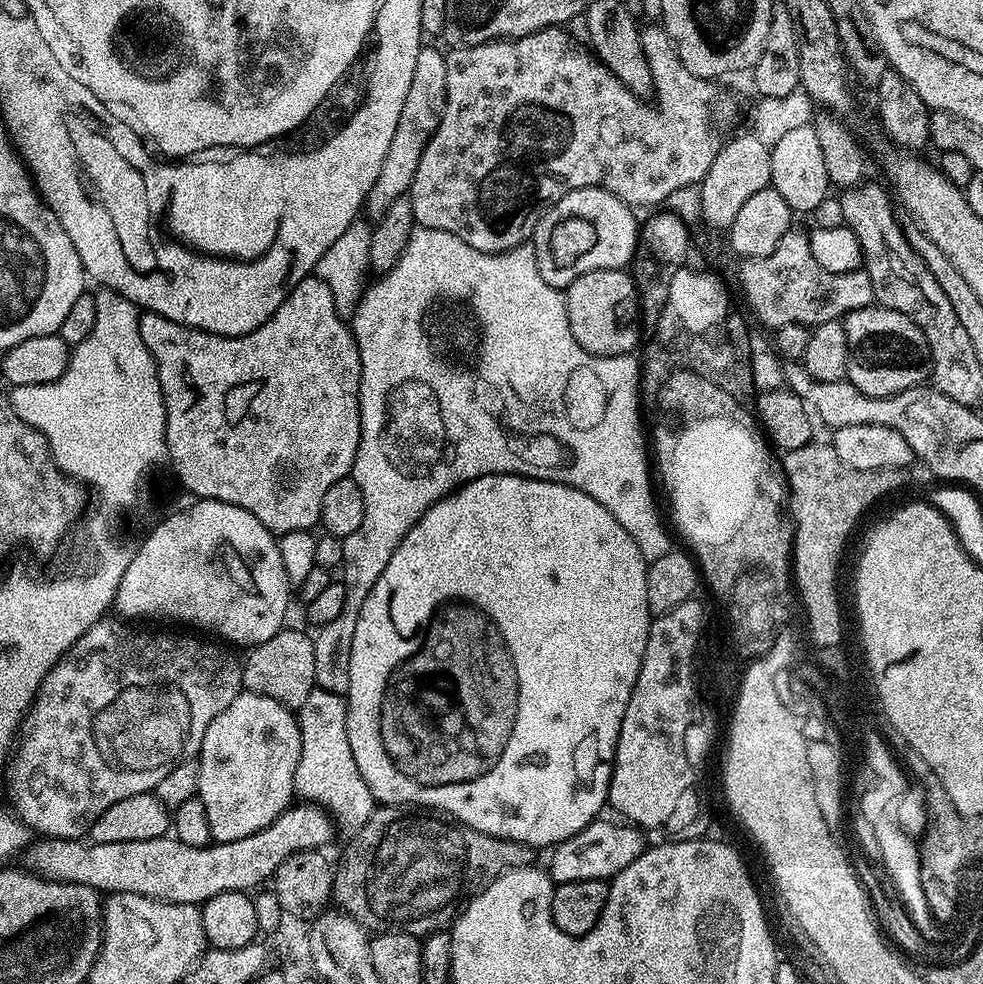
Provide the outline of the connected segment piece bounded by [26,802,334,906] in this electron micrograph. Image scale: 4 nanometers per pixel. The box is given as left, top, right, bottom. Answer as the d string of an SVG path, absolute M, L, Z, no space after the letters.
M296 802L284 811L270 826L250 834L246 838L238 838L227 842L212 842L203 848L191 848L186 842L177 840L169 834L158 838L146 838L146 842L106 842L94 844L78 840L53 840L40 838L27 849L27 867L37 876L45 880L62 880L67 884L81 884L95 888L101 894L129 892L155 900L165 900L168 904L194 904L203 906L210 898L223 892L248 892L260 883L271 881L276 875L278 866L290 854L305 852L311 848L320 850L332 840L334 821L332 817L317 804Z

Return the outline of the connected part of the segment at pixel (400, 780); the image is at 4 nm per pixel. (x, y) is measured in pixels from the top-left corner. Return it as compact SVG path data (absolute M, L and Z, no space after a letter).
M483 476L469 484L461 484L455 492L432 504L422 514L422 518L411 530L398 542L398 550L386 562L386 570L378 574L378 582L366 594L366 602L362 602L362 610L358 618L358 626L354 630L354 646L350 650L350 686L346 693L348 717L346 718L346 734L349 735L350 749L357 762L358 771L362 779L369 787L370 794L376 802L384 806L419 806L439 810L460 820L466 826L478 830L482 834L497 836L503 840L513 840L519 844L528 844L537 850L551 849L560 844L566 838L578 834L593 820L605 811L608 798L608 786L612 777L612 760L616 756L616 743L622 726L622 718L626 714L626 706L630 702L630 694L634 690L634 682L638 678L638 670L642 666L642 658L646 650L646 638L650 613L648 599L646 598L646 574L648 573L649 561L642 558L642 550L618 526L614 514L602 506L602 502L594 502L590 494L582 494L582 490L574 490L565 484L556 484L553 480L535 480L529 476Z

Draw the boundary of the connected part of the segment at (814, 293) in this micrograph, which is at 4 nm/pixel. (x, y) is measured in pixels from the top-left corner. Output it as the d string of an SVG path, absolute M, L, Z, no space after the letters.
M793 226L782 234L782 239L770 254L762 258L744 258L740 263L740 288L744 291L744 300L748 308L765 324L769 330L775 330L791 324L807 324L815 326L822 322L840 320L854 310L873 307L876 295L874 286L870 282L867 272L857 270L855 272L843 272L834 274L830 270L822 270L818 261L814 258L814 250L810 250L810 235L803 232L799 226Z

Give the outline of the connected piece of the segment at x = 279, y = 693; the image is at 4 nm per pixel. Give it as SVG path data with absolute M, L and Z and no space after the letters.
M285 626L266 642L255 645L248 657L243 657L244 670L243 687L250 692L274 698L287 708L301 708L310 692L316 687L314 678L314 646L313 637L299 632L296 628Z

